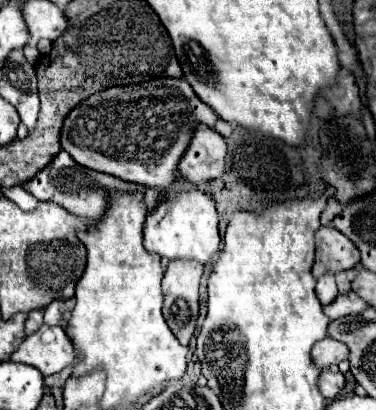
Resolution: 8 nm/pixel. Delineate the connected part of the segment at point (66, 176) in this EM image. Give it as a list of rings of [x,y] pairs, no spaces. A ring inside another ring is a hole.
[[[60,150],[60,154],[48,166],[44,166],[32,180],[28,180],[28,184],[22,184],[22,188],[26,192],[30,192],[34,198],[46,200],[46,202],[56,202],[56,204],[64,206],[68,212],[72,212],[72,214],[76,214],[80,218],[86,218],[86,220],[96,220],[96,218],[100,218],[106,212],[106,206],[110,202],[108,192],[106,192],[108,188],[122,190],[122,192],[142,192],[144,194],[144,202],[146,202],[148,208],[154,208],[158,204],[160,196],[162,196],[162,192],[156,190],[156,188],[130,184],[130,182],[124,182],[120,178],[88,170],[88,168],[76,164],[68,156],[68,152],[64,152],[64,150]]]

